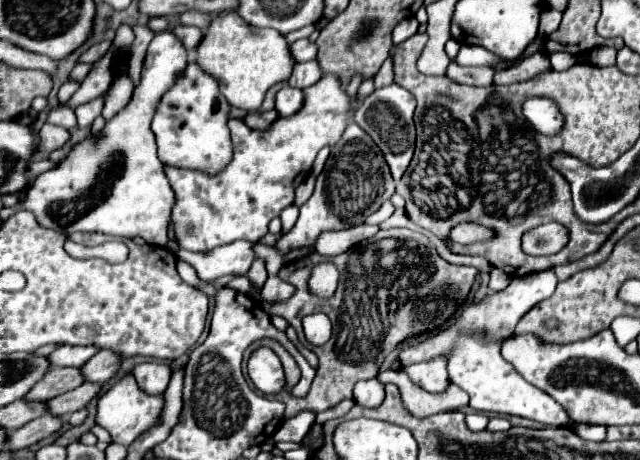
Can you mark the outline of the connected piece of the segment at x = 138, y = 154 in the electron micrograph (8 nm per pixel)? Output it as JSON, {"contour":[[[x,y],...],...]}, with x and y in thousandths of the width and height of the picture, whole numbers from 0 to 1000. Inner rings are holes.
{"contour":[[[247,70],[231,100],[222,178],[194,243],[166,265],[159,300],[134,300],[119,313],[91,365],[63,378],[44,409],[41,430],[25,457],[53,465],[63,491],[97,504],[159,504],[188,517],[222,517],[231,530],[259,535],[266,465],[272,452],[272,413],[256,378],[256,357],[244,339],[234,261],[241,226],[253,200],[272,183],[272,165],[291,148],[294,113],[281,83],[269,70]]]}

